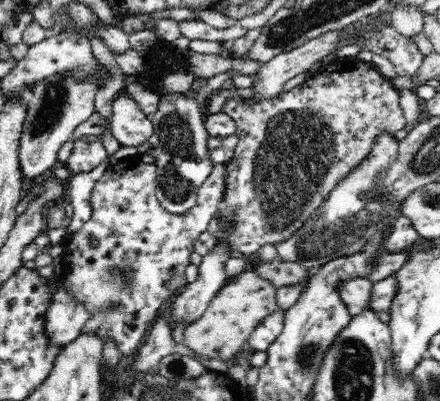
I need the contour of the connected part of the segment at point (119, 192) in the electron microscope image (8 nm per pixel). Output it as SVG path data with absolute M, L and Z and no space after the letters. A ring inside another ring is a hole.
M208 150L208 160L210 160L210 166L212 166L212 169L210 169L210 175L208 175L208 177L204 180L204 183L202 183L202 185L199 187L198 189L198 193L197 193L197 203L194 207L192 207L192 209L190 209L190 211L184 215L172 215L170 213L168 213L168 211L164 210L164 208L160 205L159 200L157 199L157 195L156 195L156 190L157 190L157 167L155 166L155 164L153 163L144 163L144 161L140 160L140 156L133 156L130 157L129 159L127 159L126 161L120 161L115 167L113 167L112 169L108 168L103 175L101 176L101 178L95 183L95 186L93 187L93 192L91 193L91 207L92 207L92 213L91 213L91 218L86 221L84 223L84 225L82 225L82 227L75 233L73 233L72 235L70 235L70 240L68 241L68 244L64 247L64 253L63 253L63 263L64 265L68 265L68 267L66 267L66 275L65 277L67 278L67 286L68 289L78 298L81 299L82 301L85 301L85 306L86 309L88 310L89 313L89 317L88 317L88 321L86 321L86 325L85 325L85 329L97 329L97 331L99 331L99 334L104 338L106 337L106 333L111 333L111 337L113 337L114 339L117 340L117 344L119 349L122 351L122 353L124 354L130 354L133 353L135 351L135 349L137 347L141 347L142 344L145 343L145 339L146 336L148 335L148 329L150 329L150 325L152 325L152 321L154 321L156 319L156 317L159 315L159 312L161 311L161 309L175 296L177 296L179 294L179 291L181 291L181 289L185 286L184 283L184 271L186 270L186 267L188 267L188 265L191 265L191 262L189 261L189 255L194 252L194 248L193 248L193 242L198 238L198 236L200 235L200 233L202 233L203 231L206 231L207 229L207 225L208 222L211 220L212 215L214 215L214 213L216 213L216 211L218 211L218 207L220 206L220 201L222 201L222 193L225 189L225 177L226 177L226 165L225 163L213 163L212 160L210 159L210 154L211 151ZM90 238L96 238L99 241L99 244L97 246L90 246L89 241Z

